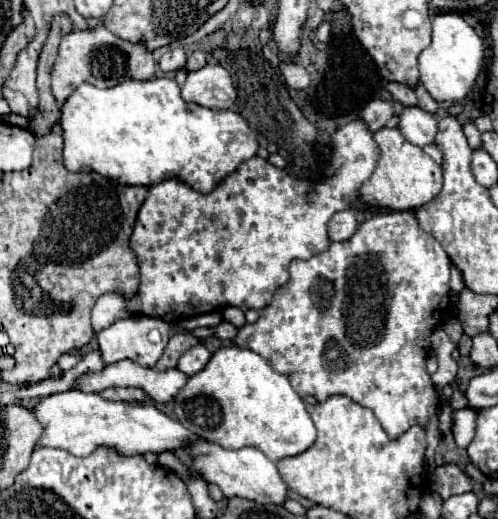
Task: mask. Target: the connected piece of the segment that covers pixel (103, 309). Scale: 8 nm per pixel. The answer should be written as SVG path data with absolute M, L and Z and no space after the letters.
M363 119L339 127L331 137L331 143L333 157L325 167L327 177L323 181L291 177L269 161L253 157L233 175L223 179L209 195L193 191L179 179L165 179L159 185L149 187L149 195L137 213L129 243L139 265L139 289L133 297L125 297L123 293L107 293L99 297L93 307L93 329L99 331L119 319L141 313L163 321L177 321L225 307L239 307L243 311L265 309L275 291L289 281L289 263L293 259L311 259L329 247L329 219L351 207L359 195L359 187L371 177L379 161L379 145Z

